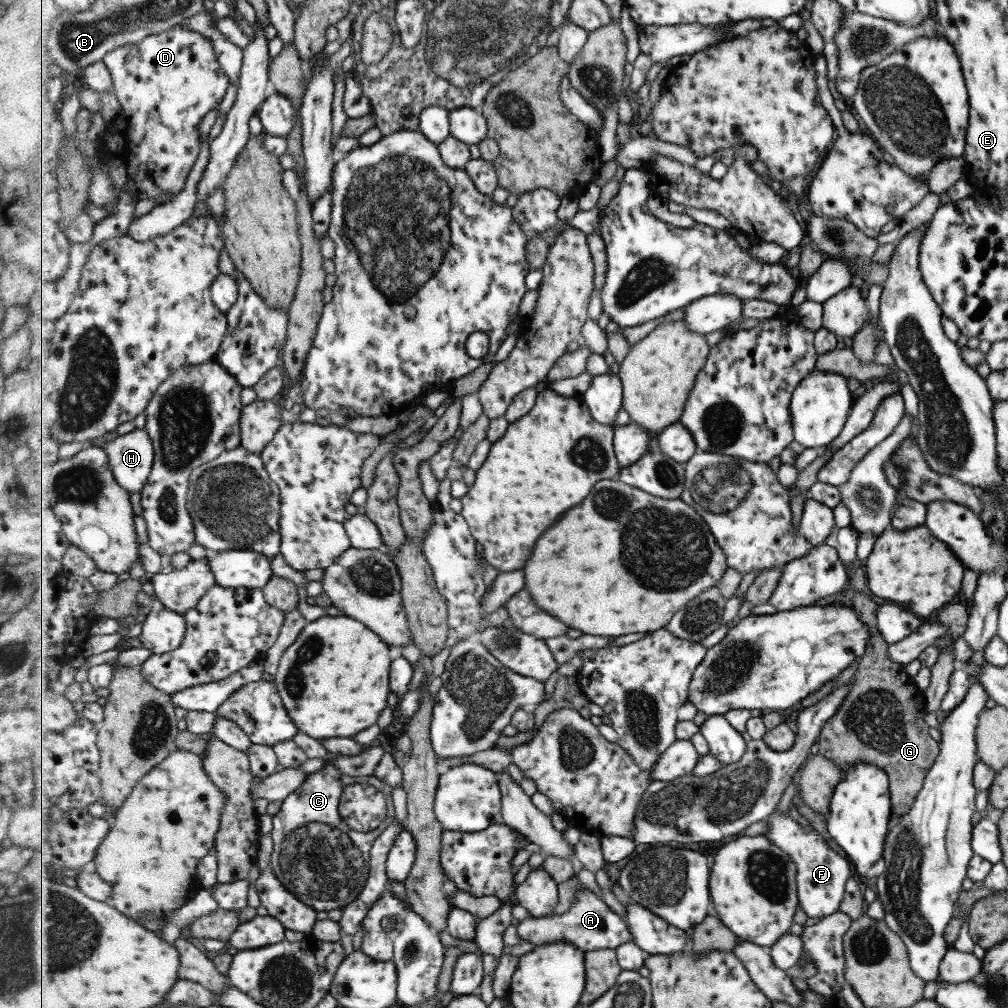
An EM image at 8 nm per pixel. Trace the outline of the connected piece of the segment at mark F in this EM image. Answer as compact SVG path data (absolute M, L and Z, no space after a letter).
M775 811L769 818L769 827L764 834L779 848L787 851L798 866L798 898L799 906L809 918L820 919L835 913L839 901L843 897L845 881L849 878L849 864L837 852L833 852L823 836L817 831L809 831L799 825L791 816Z

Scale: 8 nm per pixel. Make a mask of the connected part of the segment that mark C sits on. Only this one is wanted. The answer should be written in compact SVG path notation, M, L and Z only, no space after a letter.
M328 759L321 770L311 773L307 777L307 780L303 782L300 790L292 792L285 798L279 812L274 815L274 828L270 832L273 839L273 853L271 854L270 865L280 879L284 878L284 876L281 876L281 874L283 874L283 868L281 868L281 860L279 860L279 858L281 858L281 842L283 842L293 830L303 828L303 826L307 826L307 824L311 824L311 822L325 822L325 824L329 824L329 826L333 826L333 828L339 828L339 830L347 832L347 834L353 838L353 844L365 852L365 860L369 860L371 849L374 847L373 844L375 844L375 841L381 836L381 833L386 830L386 825L381 825L379 828L371 830L371 832L359 832L359 830L353 830L353 828L341 818L339 809L343 791L346 786L355 784L355 782L357 782L357 780L355 780L354 776L343 774L343 772L335 766L335 762Z

